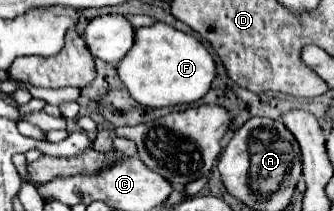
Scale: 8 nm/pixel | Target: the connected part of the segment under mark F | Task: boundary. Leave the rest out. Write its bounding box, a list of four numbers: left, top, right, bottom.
[117,22,217,108]

